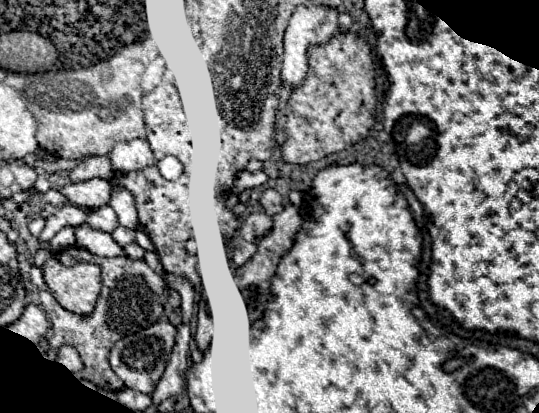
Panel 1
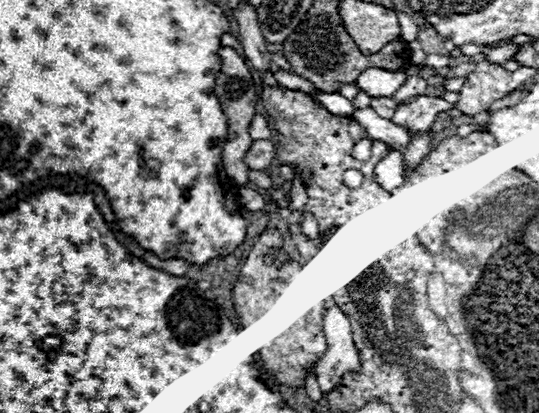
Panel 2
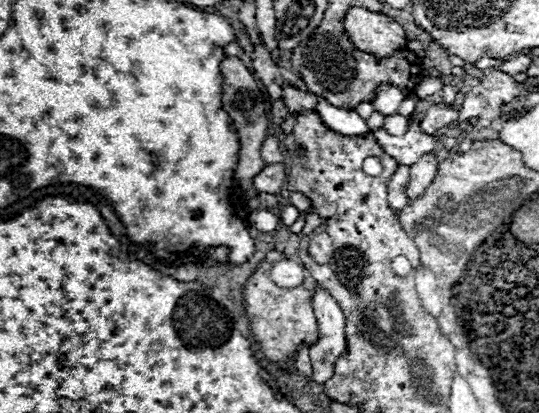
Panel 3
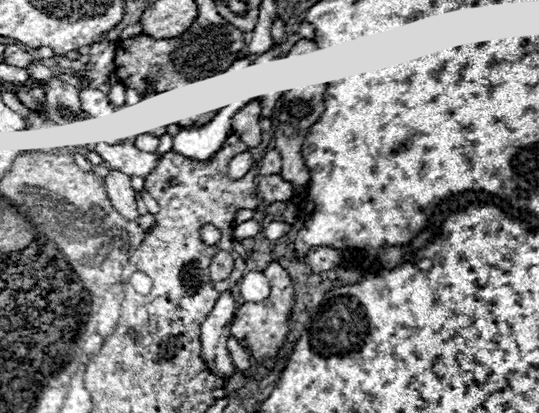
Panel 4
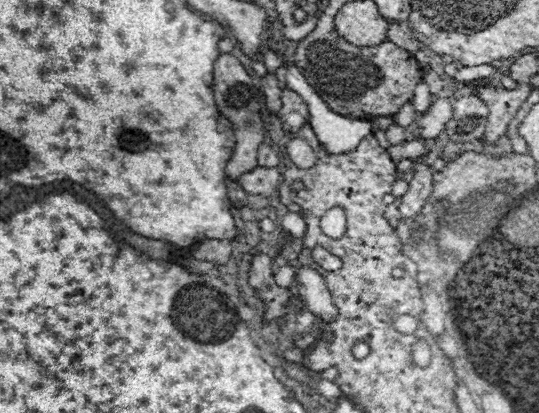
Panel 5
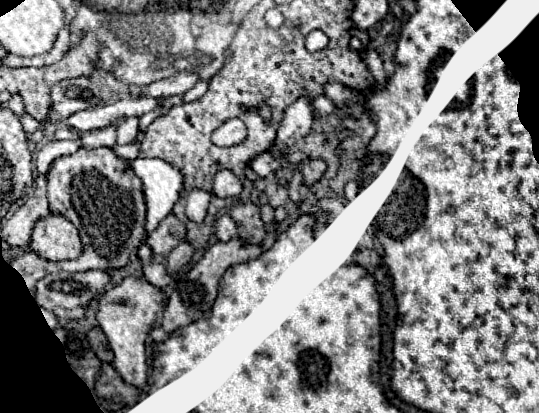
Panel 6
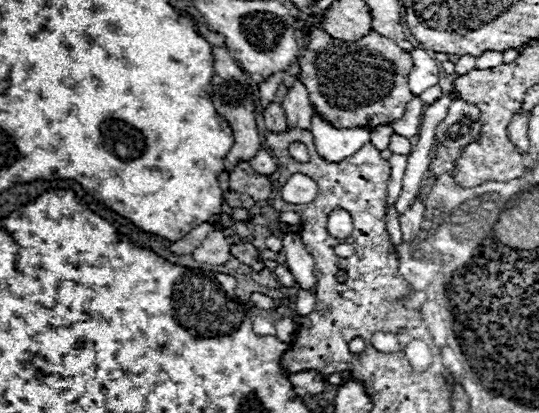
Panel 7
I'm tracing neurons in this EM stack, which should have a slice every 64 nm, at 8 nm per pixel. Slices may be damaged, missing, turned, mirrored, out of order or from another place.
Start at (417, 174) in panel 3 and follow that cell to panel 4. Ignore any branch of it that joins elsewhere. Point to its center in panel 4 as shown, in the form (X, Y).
(120, 195)

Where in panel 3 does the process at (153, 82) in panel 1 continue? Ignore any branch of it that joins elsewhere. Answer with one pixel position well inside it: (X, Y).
(428, 289)

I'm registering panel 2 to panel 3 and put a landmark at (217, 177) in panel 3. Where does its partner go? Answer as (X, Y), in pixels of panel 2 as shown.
(202, 156)

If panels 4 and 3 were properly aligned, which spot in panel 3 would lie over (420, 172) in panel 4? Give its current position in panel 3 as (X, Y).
(119, 167)

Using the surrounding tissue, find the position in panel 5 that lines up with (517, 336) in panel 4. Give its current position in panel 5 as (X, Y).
(25, 318)

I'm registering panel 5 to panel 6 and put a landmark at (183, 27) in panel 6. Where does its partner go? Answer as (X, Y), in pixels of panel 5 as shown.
(456, 249)

